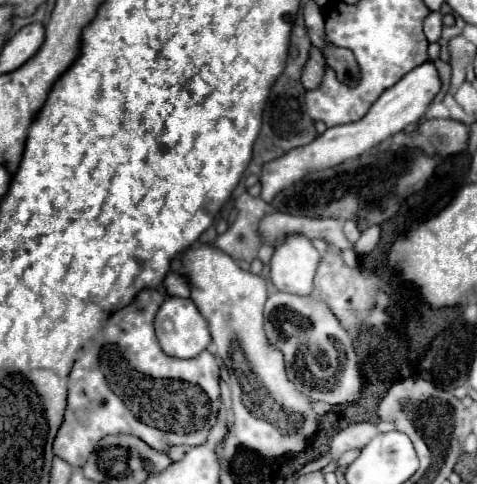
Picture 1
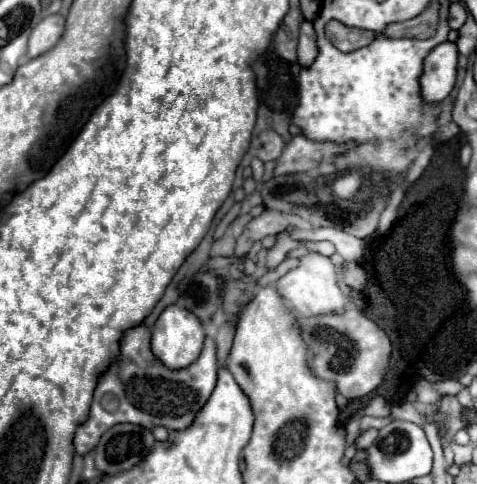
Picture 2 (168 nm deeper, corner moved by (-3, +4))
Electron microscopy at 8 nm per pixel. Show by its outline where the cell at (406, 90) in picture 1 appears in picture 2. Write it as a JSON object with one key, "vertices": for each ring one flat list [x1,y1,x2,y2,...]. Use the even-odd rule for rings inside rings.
{"vertices":[[440,43,424,59,424,69,420,75,420,97,424,103,440,103,448,97,456,83,456,63,458,49,454,43]]}

